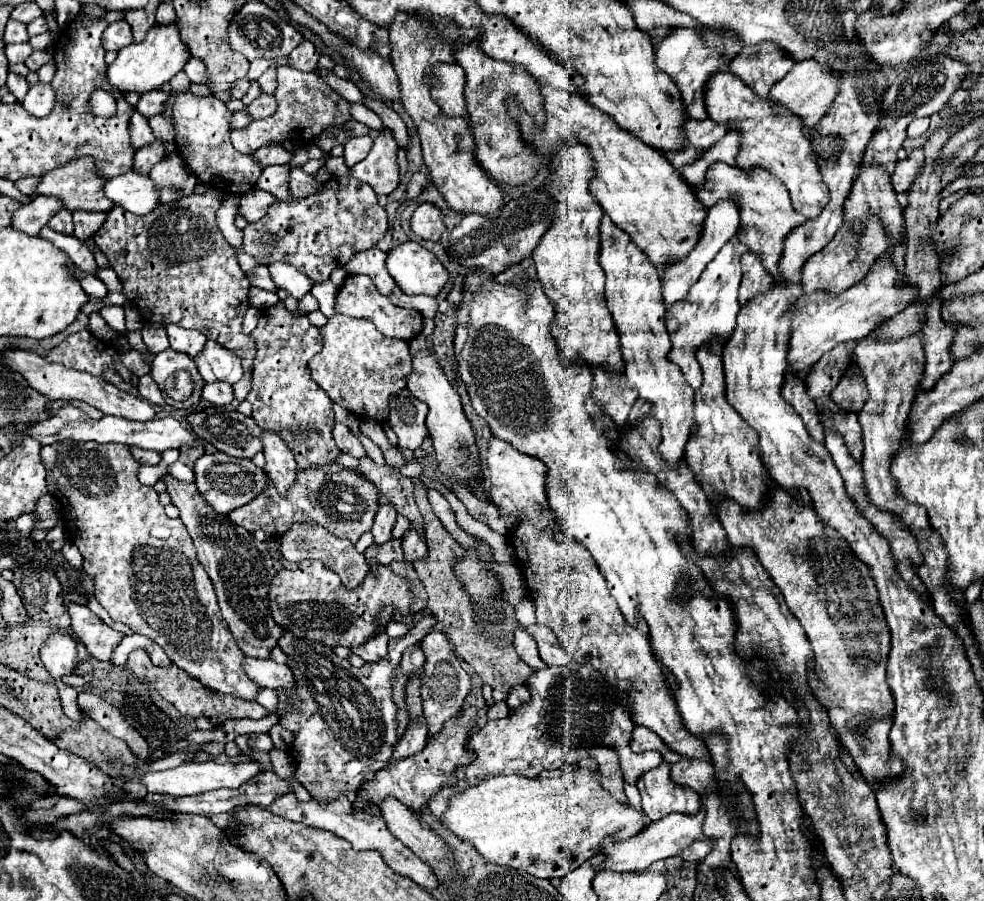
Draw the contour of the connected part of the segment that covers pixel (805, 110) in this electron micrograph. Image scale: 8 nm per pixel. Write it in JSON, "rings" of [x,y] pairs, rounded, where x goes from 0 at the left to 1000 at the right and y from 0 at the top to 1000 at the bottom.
{"rings":[[[814,68],[794,90],[786,94],[786,99],[782,101],[782,112],[800,119],[808,130],[814,132],[818,141],[826,141],[838,128],[849,105],[851,105],[851,83],[845,81],[840,74],[830,72],[828,68]]]}

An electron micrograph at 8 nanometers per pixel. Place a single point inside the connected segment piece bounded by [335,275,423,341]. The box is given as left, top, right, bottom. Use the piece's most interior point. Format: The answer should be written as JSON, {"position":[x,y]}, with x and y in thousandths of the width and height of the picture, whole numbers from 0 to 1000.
{"position":[364,330]}

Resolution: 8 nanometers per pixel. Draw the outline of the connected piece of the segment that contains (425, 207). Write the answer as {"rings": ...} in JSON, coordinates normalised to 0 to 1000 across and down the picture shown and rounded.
{"rings":[[[428,225],[418,241],[418,254],[422,261],[426,261],[428,265],[436,265],[436,267],[446,267],[452,250],[450,250],[450,239],[448,234],[438,228],[438,225]]]}

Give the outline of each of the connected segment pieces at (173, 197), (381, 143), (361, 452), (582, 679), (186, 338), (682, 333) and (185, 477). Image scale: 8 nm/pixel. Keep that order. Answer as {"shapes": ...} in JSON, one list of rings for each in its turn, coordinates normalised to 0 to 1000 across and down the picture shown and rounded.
{"shapes":[[[[176,170],[174,174],[164,176],[153,188],[151,199],[160,205],[164,225],[180,223],[188,216],[194,216],[196,208],[200,203],[200,196],[196,192],[192,192],[192,185],[188,183],[188,179],[182,170]]],[[[387,148],[375,172],[357,185],[357,194],[375,203],[383,216],[395,216],[405,205],[403,159],[397,148]]],[[[340,469],[338,472],[338,487],[340,487],[340,492],[342,492],[342,496],[347,501],[351,501],[351,503],[355,503],[359,507],[371,507],[373,505],[369,494],[365,492],[365,487],[349,469]]],[[[560,738],[544,743],[536,754],[536,762],[540,767],[538,780],[529,782],[523,791],[511,798],[495,800],[495,805],[477,820],[477,831],[483,834],[483,842],[477,849],[466,849],[462,853],[462,871],[450,873],[434,889],[434,896],[442,907],[454,898],[458,882],[473,878],[481,869],[519,858],[546,862],[550,853],[572,851],[574,847],[588,847],[590,842],[597,842],[601,829],[615,827],[623,831],[629,840],[633,865],[639,871],[645,871],[651,858],[670,849],[668,834],[641,834],[639,825],[643,800],[639,789],[623,774],[619,758],[615,758],[613,749],[601,738]]],[[[172,361],[170,363],[170,372],[172,372],[172,381],[176,390],[188,392],[194,398],[200,396],[206,385],[208,385],[208,372],[200,370],[198,365],[188,365],[188,363],[180,363],[180,361]]],[[[749,263],[739,267],[739,272],[729,281],[729,285],[725,285],[725,290],[721,290],[721,294],[712,303],[710,312],[700,323],[700,332],[678,339],[676,358],[680,365],[682,381],[684,381],[684,385],[680,390],[680,401],[684,401],[692,407],[698,425],[704,432],[710,432],[714,425],[714,414],[706,398],[708,385],[718,381],[725,374],[739,376],[745,370],[747,352],[751,345],[751,334],[749,334],[749,321],[751,321],[751,312],[753,312],[751,287],[757,279],[759,279],[759,274]]],[[[178,512],[178,514],[172,518],[172,527],[178,529],[180,534],[192,534],[192,536],[198,534],[196,523],[194,523],[188,514],[184,514],[184,512]]]]}

